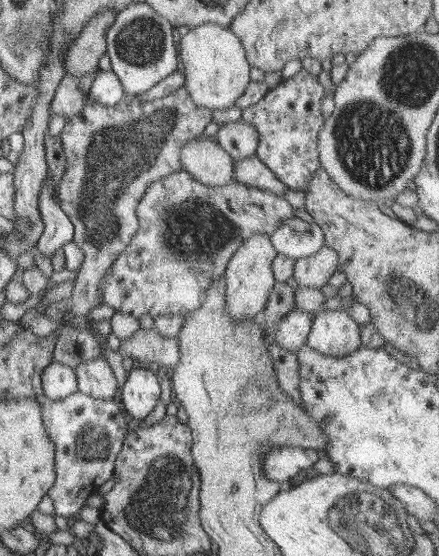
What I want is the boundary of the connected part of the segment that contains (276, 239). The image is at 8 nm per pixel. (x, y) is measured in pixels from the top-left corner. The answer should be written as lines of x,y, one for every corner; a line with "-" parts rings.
301,218
281,220
270,239
279,254
285,254
295,261
317,253
324,245
322,229
315,222
303,221

